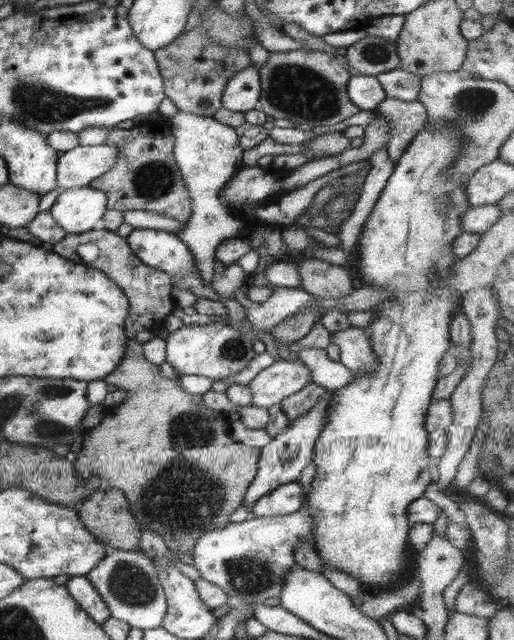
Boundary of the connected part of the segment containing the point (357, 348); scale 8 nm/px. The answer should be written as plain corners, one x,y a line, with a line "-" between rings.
350,327
330,335
330,345
339,349
339,363
356,376
372,372
376,364
376,354
370,349
365,333
362,328

